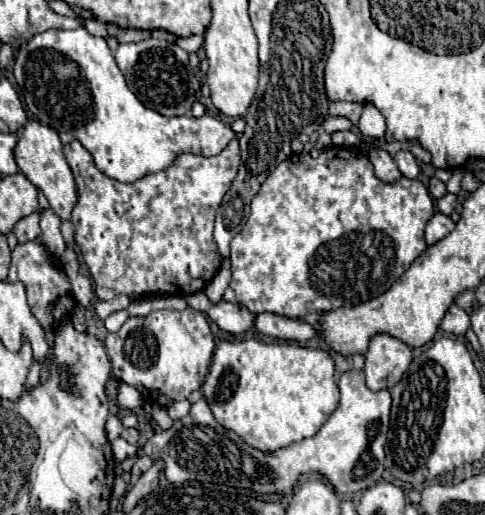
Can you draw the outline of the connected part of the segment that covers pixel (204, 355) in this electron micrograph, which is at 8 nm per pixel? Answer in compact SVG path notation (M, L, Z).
M186 308L181 311L158 310L140 318L130 316L120 332L104 338L104 346L112 360L114 376L138 388L146 402L158 402L160 396L178 402L188 398L190 392L200 390L216 344L206 316Z

